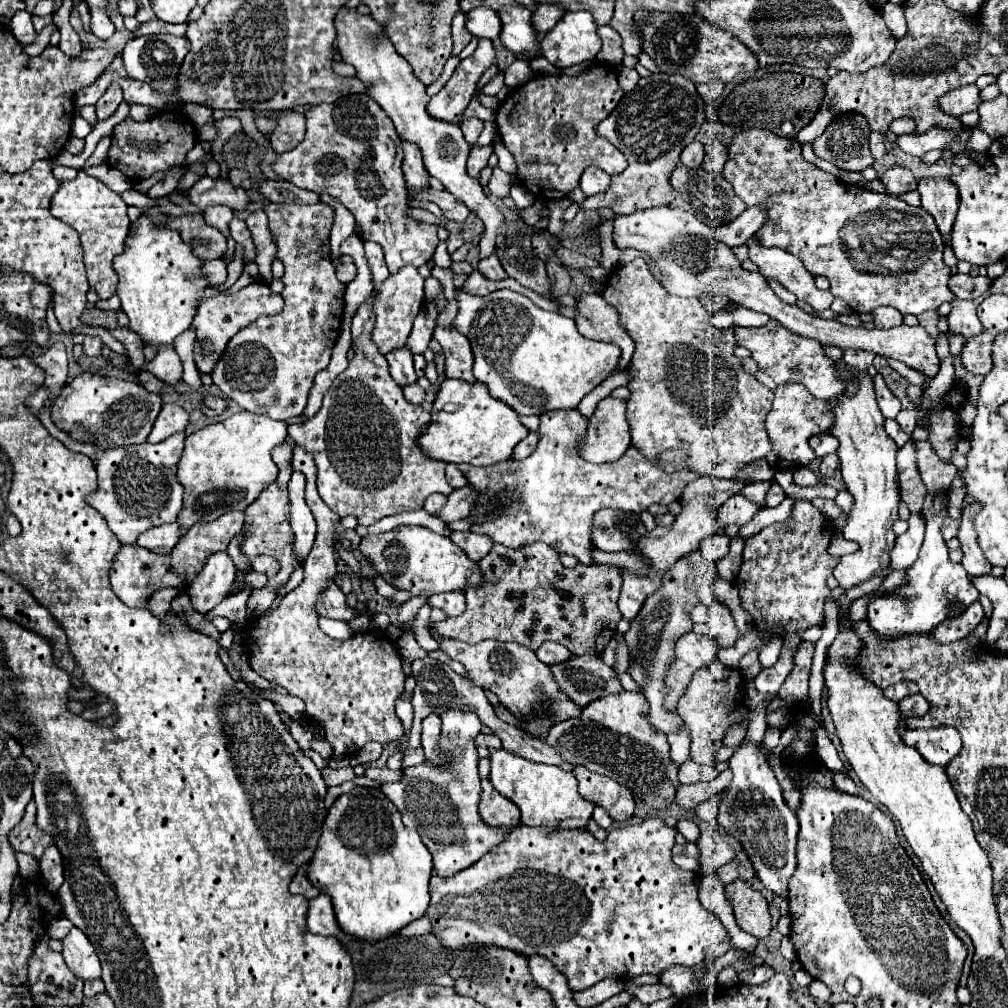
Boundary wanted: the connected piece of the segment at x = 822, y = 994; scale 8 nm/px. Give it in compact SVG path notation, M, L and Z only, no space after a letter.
M814 979L814 981L808 985L808 993L810 993L814 999L820 999L820 1001L828 1001L828 997L830 997L828 987L826 987L822 981L818 981L818 979Z

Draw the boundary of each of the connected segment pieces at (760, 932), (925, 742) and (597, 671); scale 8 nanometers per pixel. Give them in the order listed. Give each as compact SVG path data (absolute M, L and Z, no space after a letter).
M736 879L734 883L724 887L724 893L732 903L736 923L742 931L754 935L756 939L764 939L770 935L772 925L768 903L758 891L750 889L750 885L744 883L742 879Z
M936 727L936 729L906 729L900 739L918 749L918 753L934 763L934 765L948 765L952 757L958 755L962 741L960 733L954 727Z
M572 657L572 661L566 661L564 665L552 665L552 673L560 687L580 707L586 707L588 703L606 695L624 691L616 671L600 657Z

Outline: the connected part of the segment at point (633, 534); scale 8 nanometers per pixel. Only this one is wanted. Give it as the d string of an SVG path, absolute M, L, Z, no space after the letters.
M600 509L592 517L592 543L602 551L632 553L636 541L644 535L644 523L638 513L620 509Z

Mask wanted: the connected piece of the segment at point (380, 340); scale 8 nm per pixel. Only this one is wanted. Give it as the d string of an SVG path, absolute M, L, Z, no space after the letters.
M406 265L396 275L390 275L384 281L384 285L380 287L380 293L376 297L376 305L374 305L376 327L372 333L372 339L378 345L382 355L386 355L392 349L398 349L400 345L406 343L406 339L412 331L412 321L418 315L418 311L422 309L422 305L424 305L424 277L418 273L416 267Z

